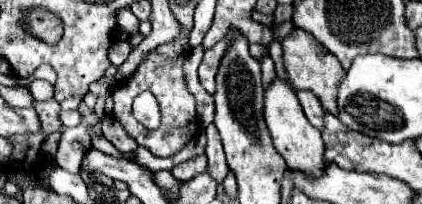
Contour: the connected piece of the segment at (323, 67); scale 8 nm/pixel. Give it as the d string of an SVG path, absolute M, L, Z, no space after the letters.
M294 27L288 37L284 37L282 53L284 53L282 55L284 69L286 69L288 79L294 85L294 89L310 89L320 99L324 109L328 109L330 113L336 113L336 87L344 75L344 69L338 63L338 59L330 51L322 49L322 45L318 45L318 41L314 41L314 37L310 37L310 33L306 33L304 29L298 29L298 27Z

